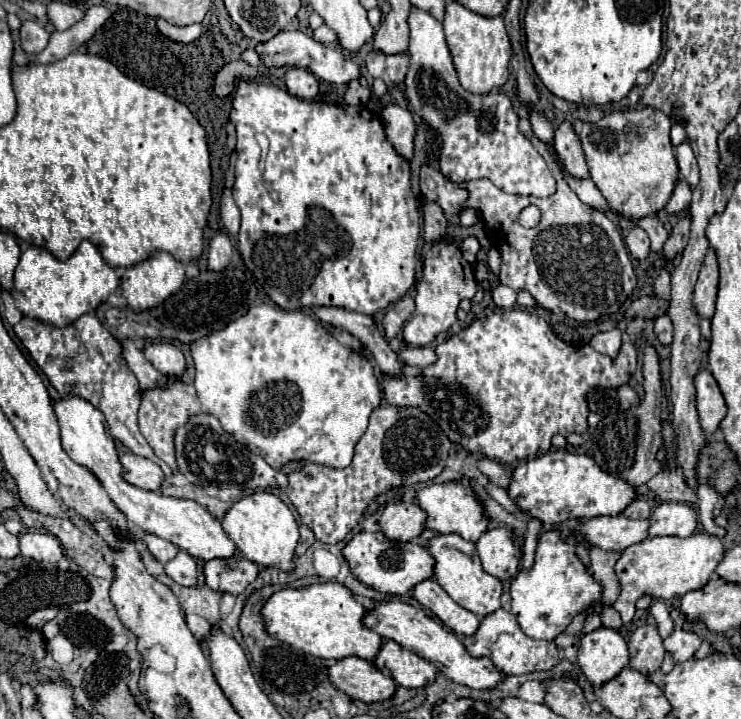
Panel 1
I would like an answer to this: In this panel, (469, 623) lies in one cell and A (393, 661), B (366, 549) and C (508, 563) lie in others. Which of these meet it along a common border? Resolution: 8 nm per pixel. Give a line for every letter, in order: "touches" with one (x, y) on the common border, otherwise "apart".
A: apart
B: touches (422, 581)
C: apart

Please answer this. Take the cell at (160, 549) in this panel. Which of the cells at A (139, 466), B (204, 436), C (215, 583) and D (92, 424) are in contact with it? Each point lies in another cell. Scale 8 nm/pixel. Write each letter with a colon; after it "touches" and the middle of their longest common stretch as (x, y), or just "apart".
A: apart
B: apart
C: apart
D: touches (162, 538)

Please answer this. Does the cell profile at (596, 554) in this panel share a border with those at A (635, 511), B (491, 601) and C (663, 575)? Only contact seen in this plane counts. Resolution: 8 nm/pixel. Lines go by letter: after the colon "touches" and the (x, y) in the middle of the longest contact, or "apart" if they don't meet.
A: apart
B: apart
C: touches (618, 578)

